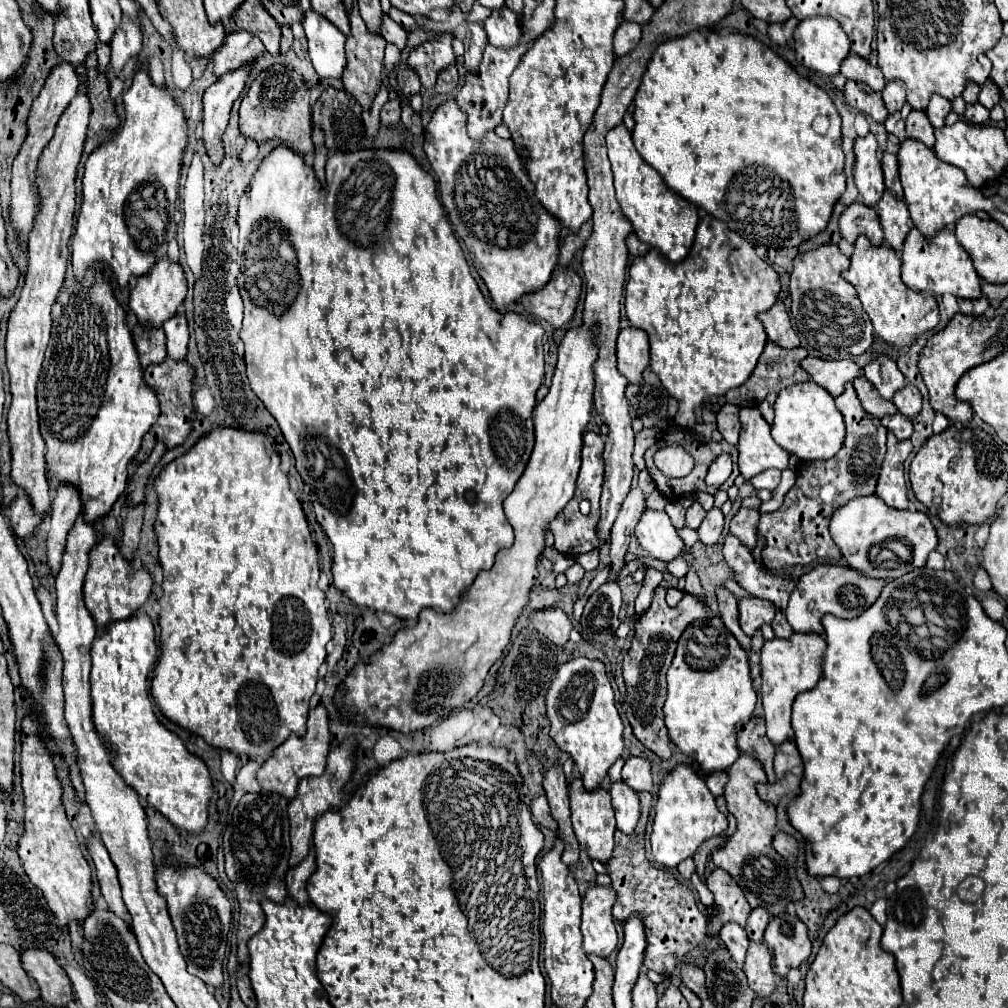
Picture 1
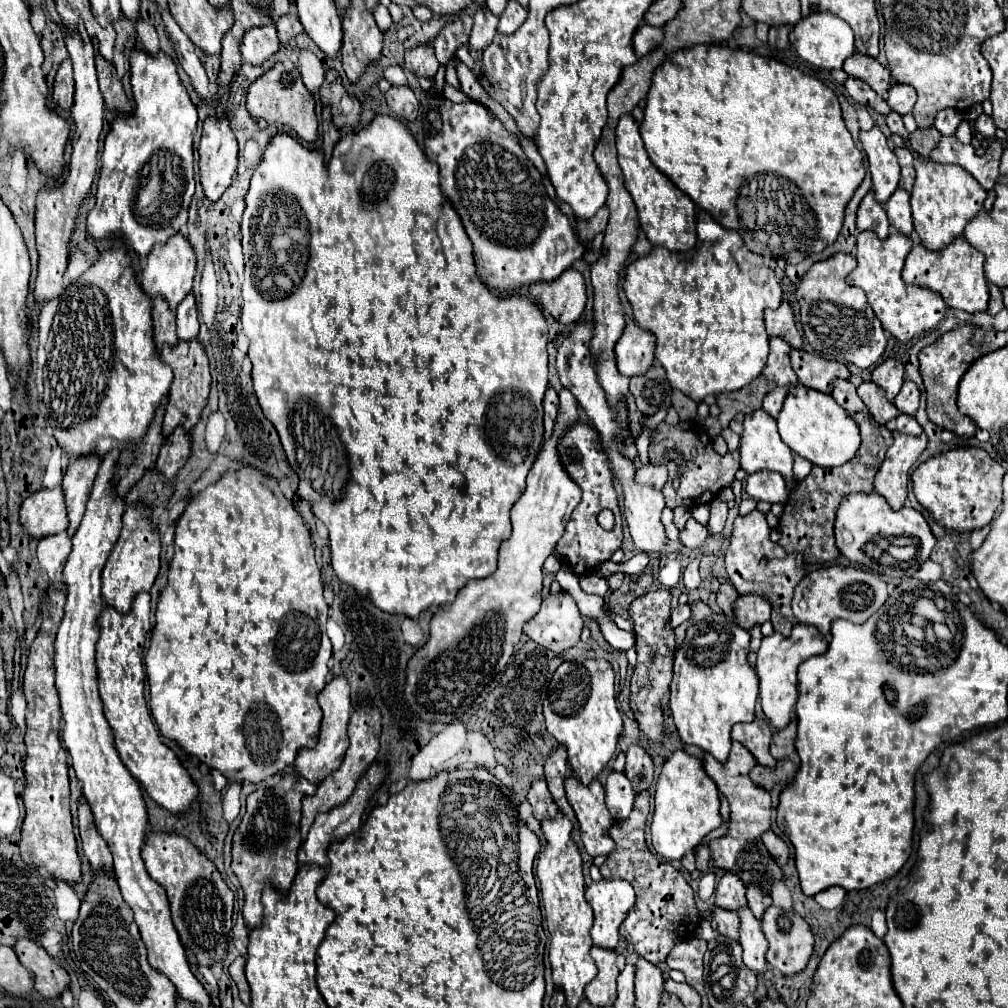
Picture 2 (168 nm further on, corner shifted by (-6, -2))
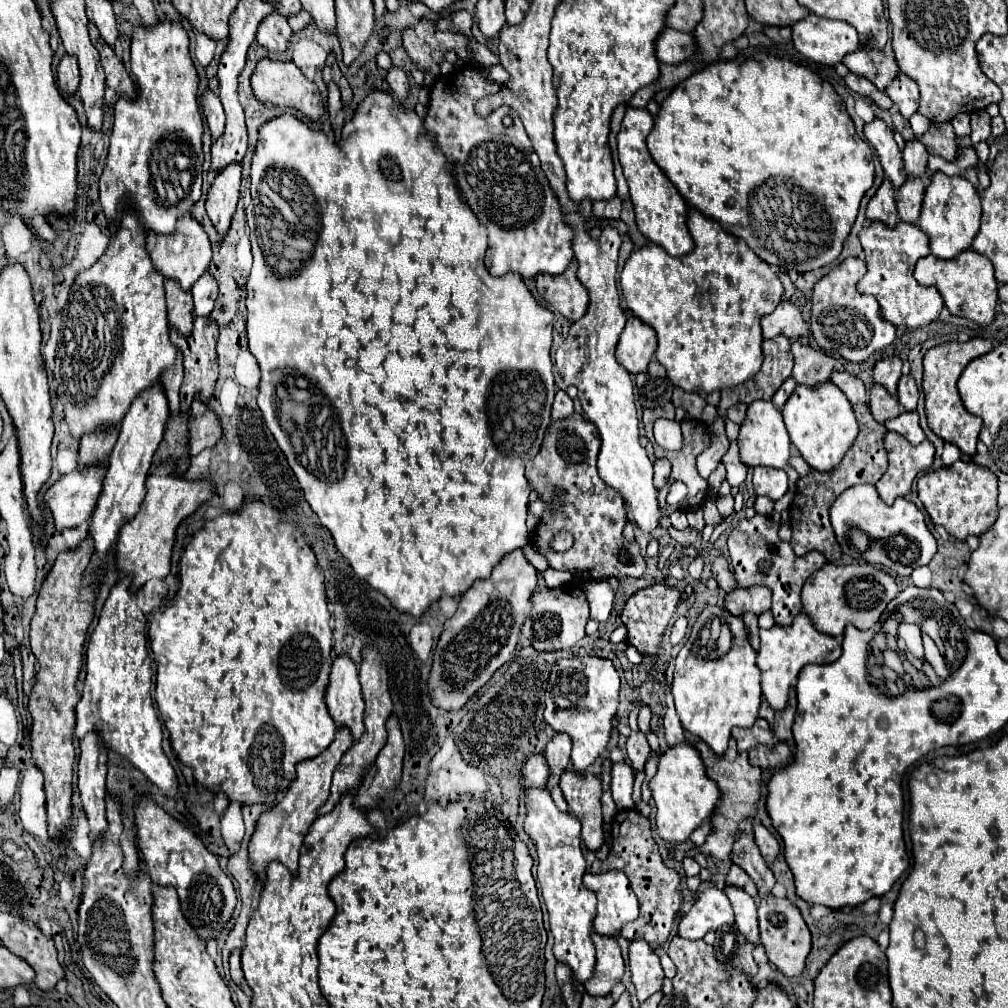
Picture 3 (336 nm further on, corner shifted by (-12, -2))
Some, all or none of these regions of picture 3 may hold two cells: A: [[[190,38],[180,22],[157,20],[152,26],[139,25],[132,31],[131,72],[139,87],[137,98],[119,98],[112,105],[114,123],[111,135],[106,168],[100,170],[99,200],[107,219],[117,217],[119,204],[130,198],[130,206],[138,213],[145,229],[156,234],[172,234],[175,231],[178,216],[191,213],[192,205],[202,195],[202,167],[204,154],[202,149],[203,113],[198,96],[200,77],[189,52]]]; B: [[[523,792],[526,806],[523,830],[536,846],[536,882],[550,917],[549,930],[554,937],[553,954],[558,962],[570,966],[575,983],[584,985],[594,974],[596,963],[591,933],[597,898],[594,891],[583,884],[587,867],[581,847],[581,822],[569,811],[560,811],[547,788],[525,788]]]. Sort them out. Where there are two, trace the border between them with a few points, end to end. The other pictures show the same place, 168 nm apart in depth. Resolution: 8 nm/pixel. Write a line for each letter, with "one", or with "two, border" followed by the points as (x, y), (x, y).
A: one
B: one

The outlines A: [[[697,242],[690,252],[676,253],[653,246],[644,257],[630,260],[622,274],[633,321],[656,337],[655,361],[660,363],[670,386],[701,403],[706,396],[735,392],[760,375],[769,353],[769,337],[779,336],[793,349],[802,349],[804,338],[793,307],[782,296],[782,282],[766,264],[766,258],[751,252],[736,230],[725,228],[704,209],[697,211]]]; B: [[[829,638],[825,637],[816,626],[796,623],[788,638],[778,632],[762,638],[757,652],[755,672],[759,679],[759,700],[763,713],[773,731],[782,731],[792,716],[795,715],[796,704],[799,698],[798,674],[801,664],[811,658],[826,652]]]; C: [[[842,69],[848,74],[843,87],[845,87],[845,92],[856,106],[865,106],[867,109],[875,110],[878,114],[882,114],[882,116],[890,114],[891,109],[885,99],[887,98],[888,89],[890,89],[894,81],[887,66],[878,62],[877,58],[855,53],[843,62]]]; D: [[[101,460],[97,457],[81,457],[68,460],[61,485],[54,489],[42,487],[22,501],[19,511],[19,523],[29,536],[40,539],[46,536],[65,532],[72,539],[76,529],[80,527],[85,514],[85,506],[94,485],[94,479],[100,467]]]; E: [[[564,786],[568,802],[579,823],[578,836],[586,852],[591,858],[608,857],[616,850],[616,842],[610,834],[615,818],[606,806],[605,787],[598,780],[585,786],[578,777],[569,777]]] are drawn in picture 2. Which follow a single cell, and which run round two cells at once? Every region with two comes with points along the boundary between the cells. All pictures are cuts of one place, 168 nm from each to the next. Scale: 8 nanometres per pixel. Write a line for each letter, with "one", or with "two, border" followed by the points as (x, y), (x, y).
A: two, border (785, 299), (777, 307), (767, 308), (763, 313), (764, 328), (769, 336)
B: one
C: two, border (848, 76), (860, 77), (884, 99)
D: two, border (61, 484), (68, 518), (65, 531)
E: one

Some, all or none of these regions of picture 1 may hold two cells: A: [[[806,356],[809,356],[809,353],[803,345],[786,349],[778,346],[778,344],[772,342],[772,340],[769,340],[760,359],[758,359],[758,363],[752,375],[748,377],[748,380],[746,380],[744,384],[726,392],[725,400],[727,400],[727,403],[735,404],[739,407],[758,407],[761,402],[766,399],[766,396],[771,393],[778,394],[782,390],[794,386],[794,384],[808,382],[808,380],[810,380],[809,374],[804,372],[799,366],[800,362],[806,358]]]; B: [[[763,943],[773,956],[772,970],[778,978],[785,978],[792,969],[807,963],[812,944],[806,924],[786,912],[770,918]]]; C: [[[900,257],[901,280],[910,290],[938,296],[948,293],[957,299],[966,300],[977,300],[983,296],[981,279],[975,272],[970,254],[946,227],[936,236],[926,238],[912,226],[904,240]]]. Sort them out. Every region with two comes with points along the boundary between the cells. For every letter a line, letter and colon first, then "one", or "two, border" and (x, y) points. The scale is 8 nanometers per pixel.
A: one
B: one
C: one

